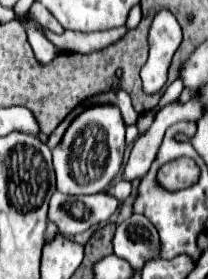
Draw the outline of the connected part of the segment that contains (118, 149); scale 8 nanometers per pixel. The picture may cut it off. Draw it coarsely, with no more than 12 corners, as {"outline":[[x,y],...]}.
{"outline":[[92,106],[52,150],[62,194],[104,192],[122,172],[124,122]]}

